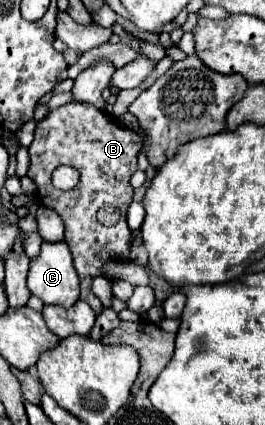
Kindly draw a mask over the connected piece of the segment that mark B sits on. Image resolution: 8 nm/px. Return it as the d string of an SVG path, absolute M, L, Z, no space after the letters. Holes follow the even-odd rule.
M70 102L70 104L64 104L56 110L52 110L44 120L38 122L34 142L28 148L30 150L28 178L34 180L34 184L38 186L36 200L60 214L64 228L66 228L64 240L70 244L74 266L80 274L80 300L86 300L96 314L102 312L102 302L92 292L92 280L96 276L100 276L104 264L130 260L132 230L126 224L126 208L130 206L130 200L134 194L134 188L130 186L130 178L138 170L140 146L142 146L142 138L134 130L118 126L108 114L94 108L92 104ZM62 164L74 166L80 172L80 182L68 192L62 192L62 190L54 188L54 184L52 184L52 170Z

